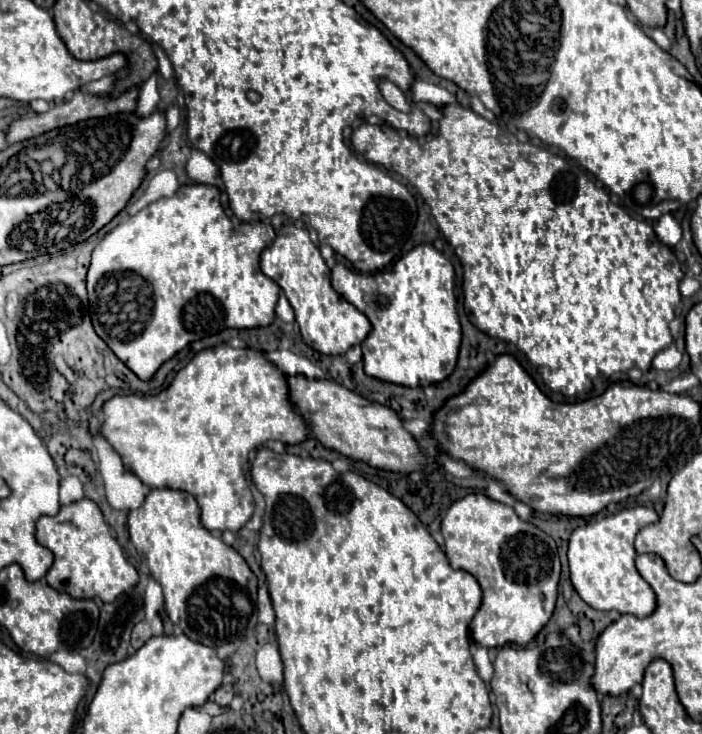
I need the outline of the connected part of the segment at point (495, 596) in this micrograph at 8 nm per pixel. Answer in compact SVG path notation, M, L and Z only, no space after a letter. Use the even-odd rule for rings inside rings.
M477 493L451 505L441 523L445 553L453 569L471 573L483 591L483 603L471 621L477 645L527 645L551 619L559 583L559 555L553 537L529 521L521 521L513 507Z

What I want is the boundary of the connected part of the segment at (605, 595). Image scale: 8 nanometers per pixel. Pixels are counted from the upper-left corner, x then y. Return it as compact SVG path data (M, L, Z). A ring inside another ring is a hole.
M639 505L603 519L591 519L587 525L573 531L567 551L571 583L587 605L599 611L619 611L621 615L629 613L635 617L649 617L655 611L655 593L635 567L637 553L633 541L641 527L651 525L657 519L659 515L655 509Z

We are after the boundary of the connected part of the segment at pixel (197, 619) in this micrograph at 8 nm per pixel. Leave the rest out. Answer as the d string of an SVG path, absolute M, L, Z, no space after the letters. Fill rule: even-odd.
M151 489L149 495L145 497L143 505L141 505L139 509L129 511L129 521L127 521L127 525L129 525L131 543L135 545L137 553L139 553L139 555L143 557L143 561L147 563L147 567L149 567L149 571L151 571L151 577L157 579L157 581L161 583L161 587L163 587L163 593L165 593L165 611L167 611L167 615L169 615L169 619L171 619L175 625L179 625L181 631L183 631L189 639L199 641L199 643L203 643L203 645L207 645L207 647L221 647L221 645L225 645L225 643L231 643L231 641L237 641L237 639L245 637L249 631L255 629L255 625L257 625L257 607L255 607L255 605L257 605L257 577L255 577L253 571L249 569L247 561L245 561L233 547L225 545L223 539L215 537L211 531L207 531L207 529L201 525L201 509L199 509L199 505L197 505L197 501L195 501L193 495L189 495L189 493L185 493L185 491Z

